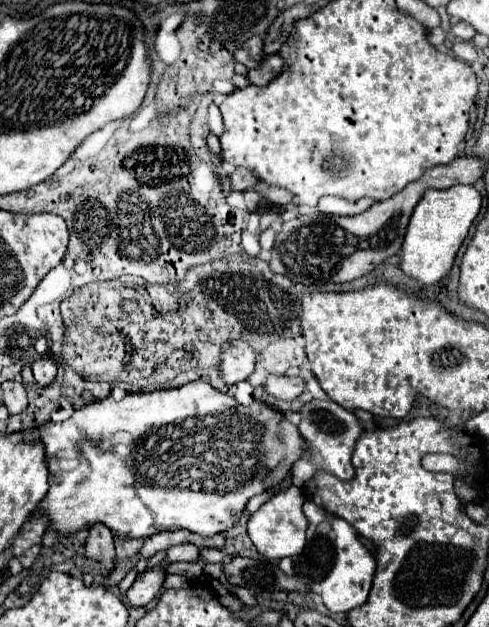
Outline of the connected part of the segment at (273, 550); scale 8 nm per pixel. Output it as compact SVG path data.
M289 487L281 493L277 493L273 499L263 503L257 513L251 515L247 523L247 533L255 545L255 549L267 557L267 559L283 559L283 557L295 557L305 547L305 535L307 535L307 517L303 513L303 493L297 487Z

